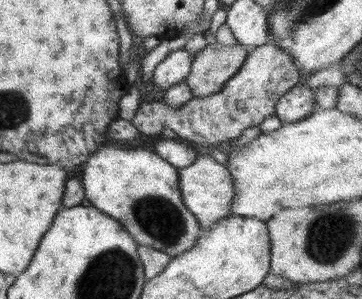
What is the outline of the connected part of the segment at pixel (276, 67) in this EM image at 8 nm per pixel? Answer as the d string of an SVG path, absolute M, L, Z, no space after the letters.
M267 43L249 48L243 66L233 75L232 79L225 82L220 92L200 98L193 97L181 107L176 108L163 101L143 103L130 122L138 129L139 133L145 136L160 135L163 129L167 127L167 129L171 129L179 137L192 142L192 144L201 146L213 145L214 147L225 149L233 141L237 140L249 126L260 126L264 119L271 117L276 112L275 106L279 98L283 97L293 86L299 84L299 79L301 79L300 70L295 66L295 62L293 62L290 54L283 51L280 47Z

